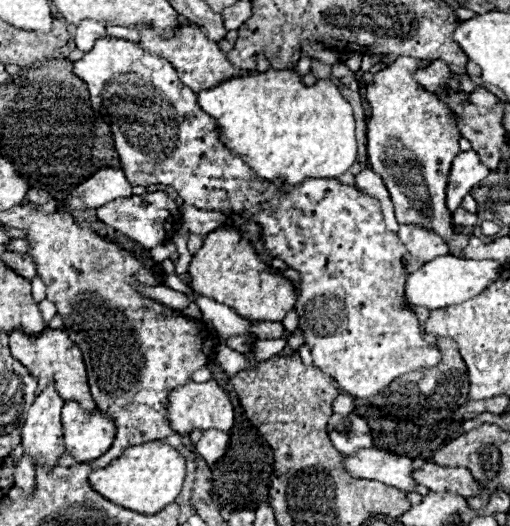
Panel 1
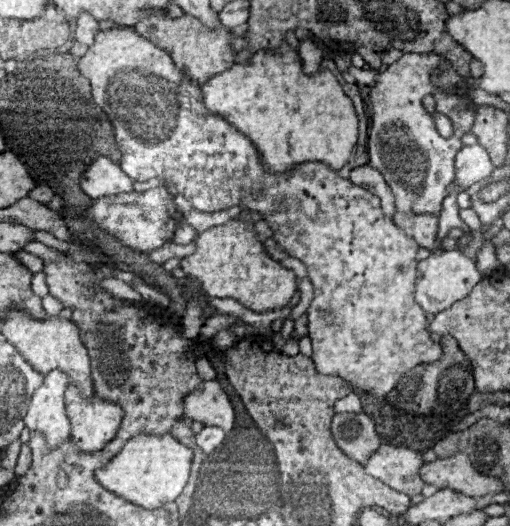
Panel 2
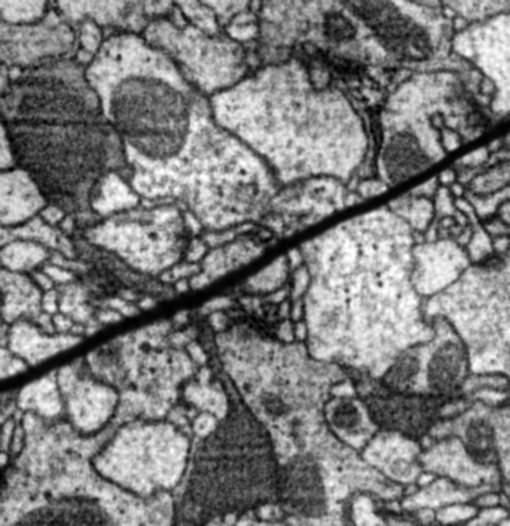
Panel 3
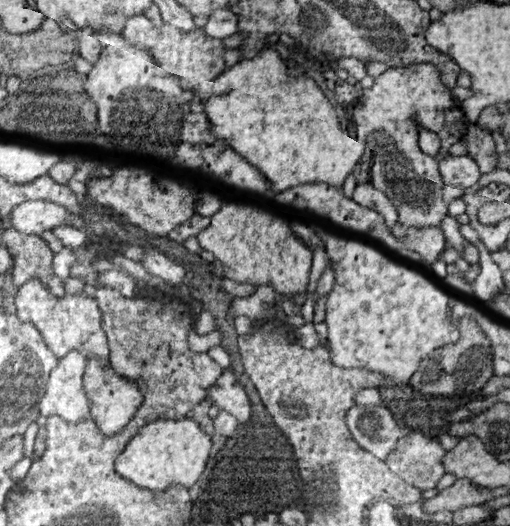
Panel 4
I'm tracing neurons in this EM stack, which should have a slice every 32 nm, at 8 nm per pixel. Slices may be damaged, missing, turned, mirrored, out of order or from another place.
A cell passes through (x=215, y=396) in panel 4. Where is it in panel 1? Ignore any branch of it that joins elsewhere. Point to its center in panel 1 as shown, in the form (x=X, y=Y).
(x=204, y=406)

